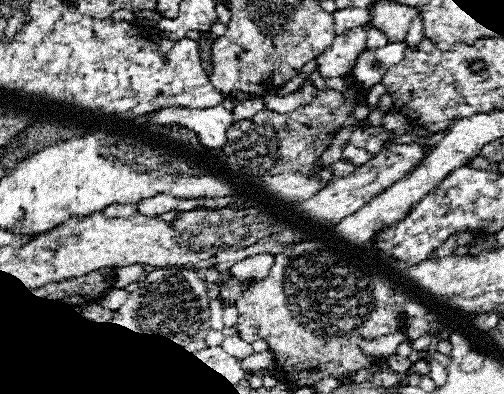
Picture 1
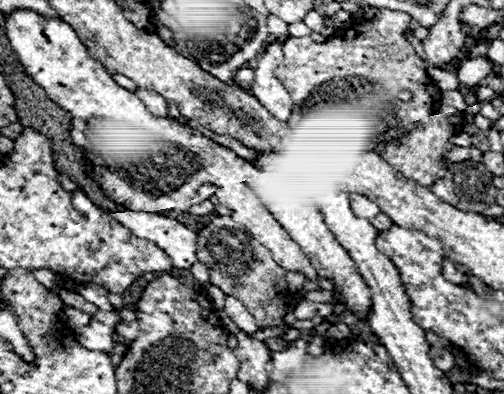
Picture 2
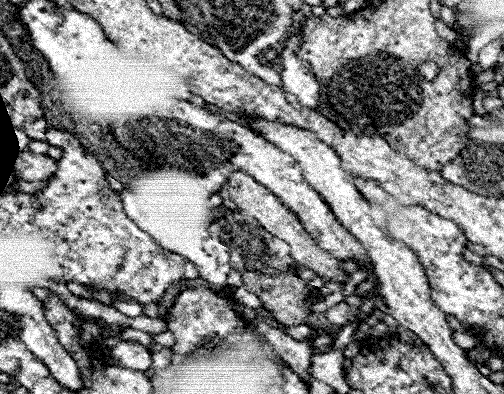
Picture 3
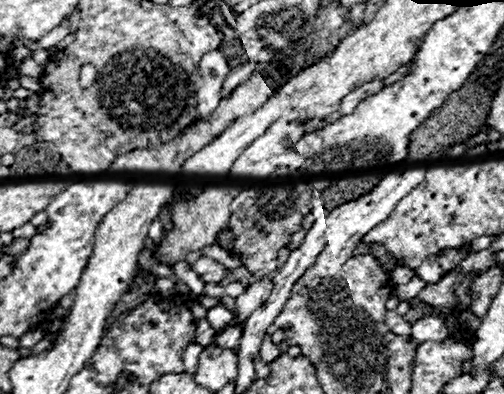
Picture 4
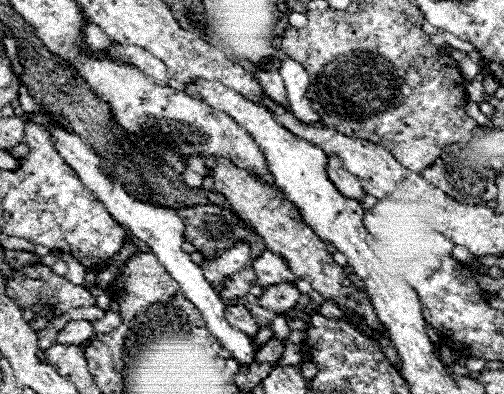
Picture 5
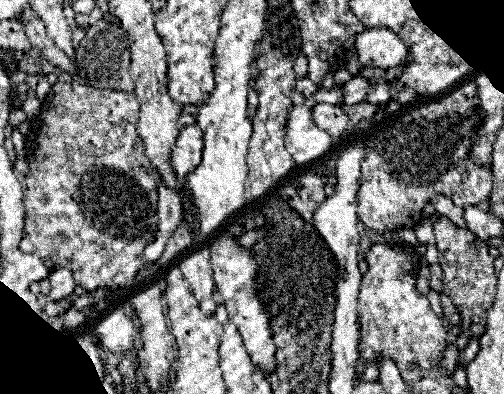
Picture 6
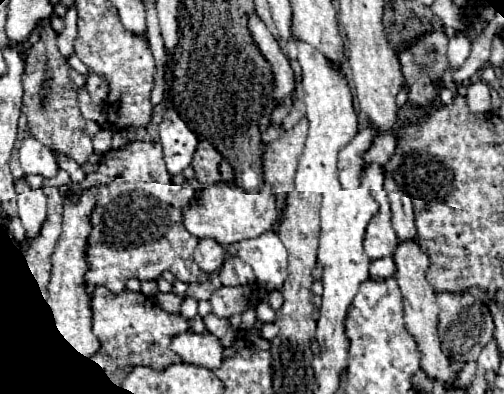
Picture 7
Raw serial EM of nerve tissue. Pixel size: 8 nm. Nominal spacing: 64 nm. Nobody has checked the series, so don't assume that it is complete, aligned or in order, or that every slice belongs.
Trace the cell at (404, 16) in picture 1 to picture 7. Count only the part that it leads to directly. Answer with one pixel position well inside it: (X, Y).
(202, 350)

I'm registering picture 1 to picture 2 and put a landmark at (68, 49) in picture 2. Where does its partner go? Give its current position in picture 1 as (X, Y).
(48, 213)

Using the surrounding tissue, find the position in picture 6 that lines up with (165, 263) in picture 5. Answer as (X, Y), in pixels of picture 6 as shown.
(357, 195)

